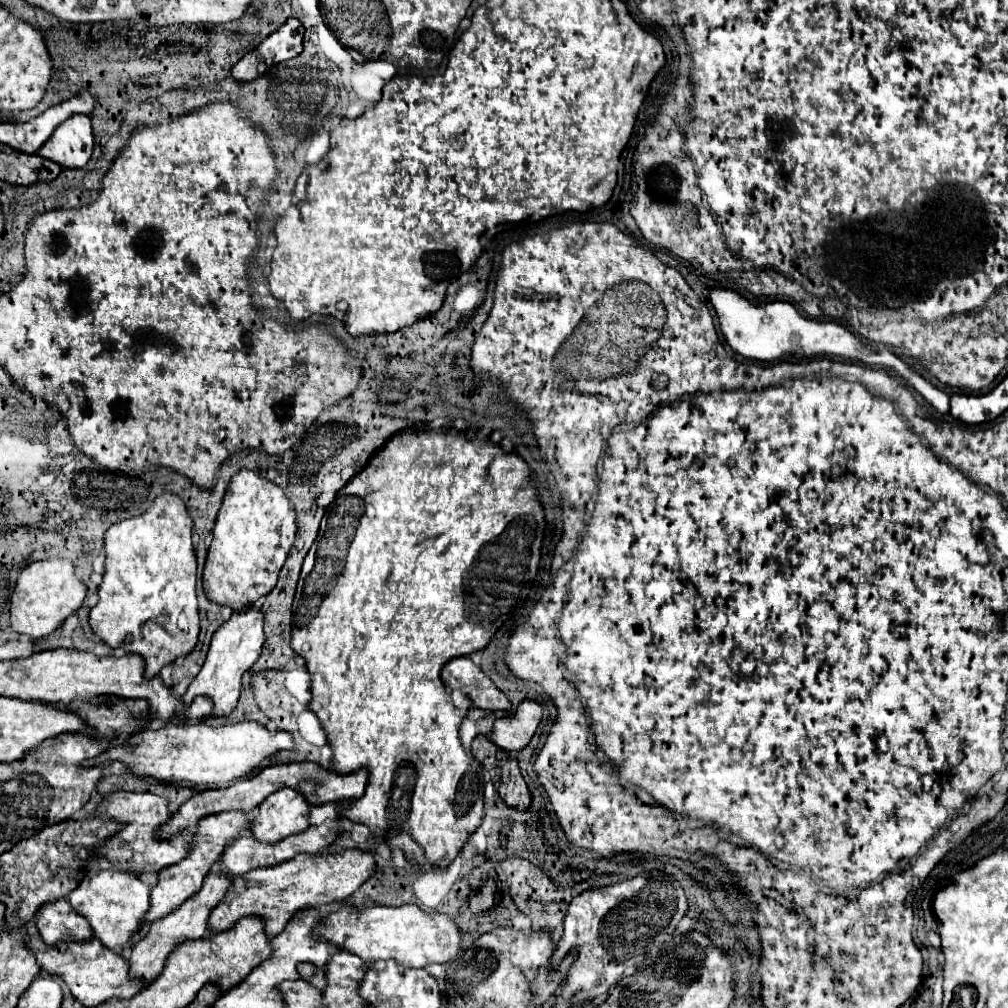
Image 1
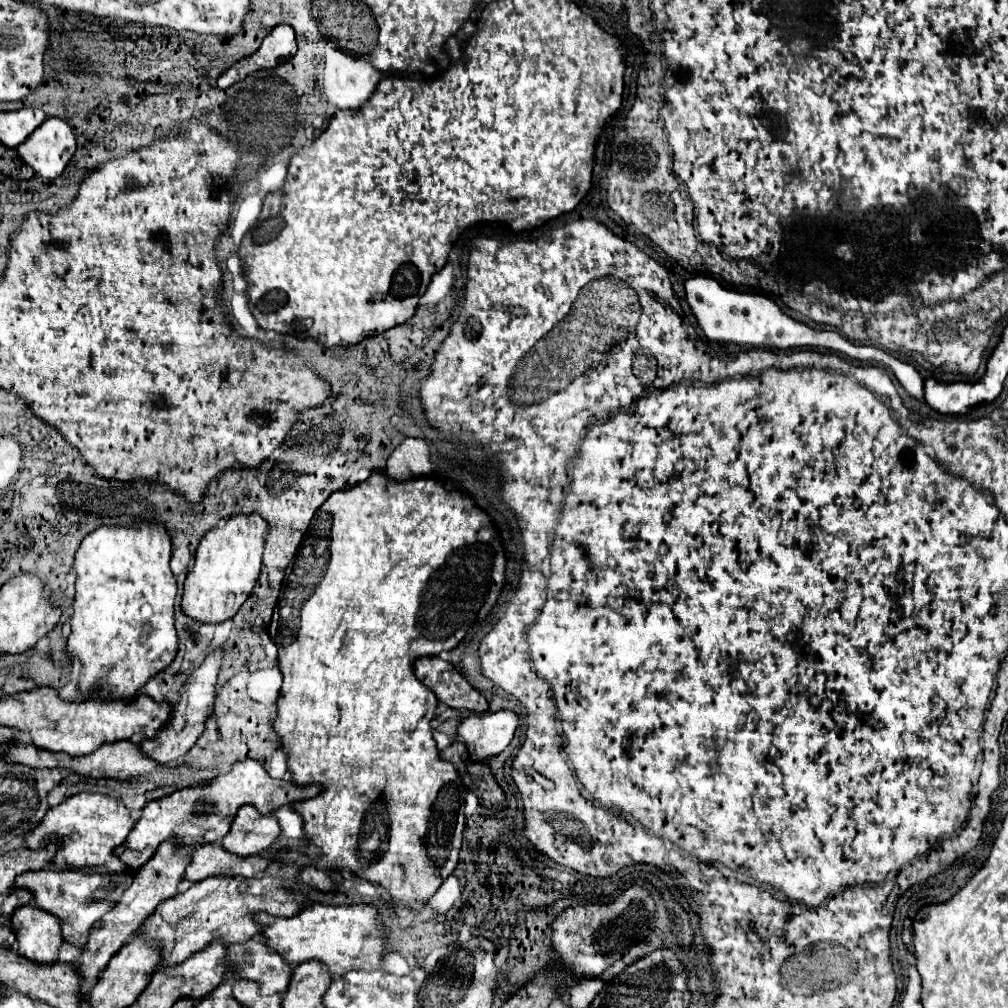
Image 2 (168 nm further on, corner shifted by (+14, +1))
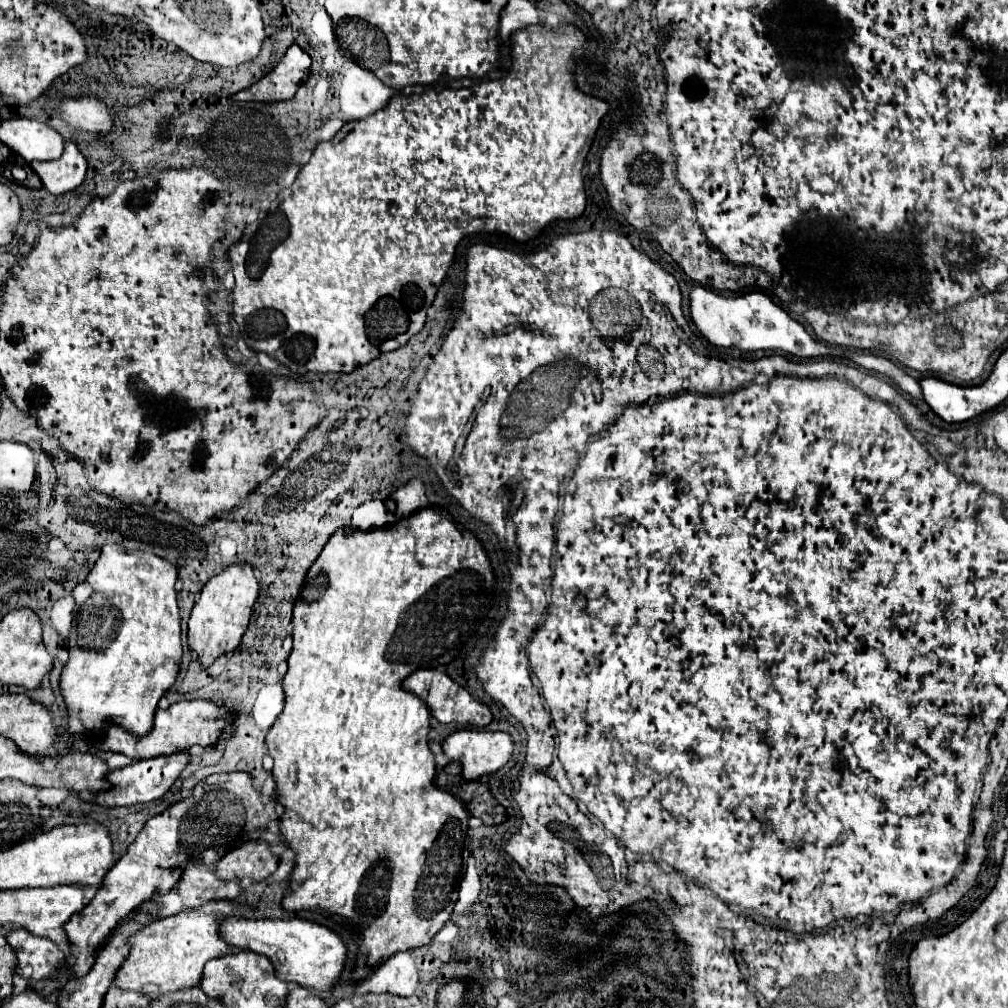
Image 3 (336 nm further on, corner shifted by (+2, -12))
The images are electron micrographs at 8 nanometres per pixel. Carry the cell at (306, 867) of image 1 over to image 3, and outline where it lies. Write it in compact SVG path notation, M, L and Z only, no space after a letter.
M213 899L205 903L201 909L187 909L171 917L161 917L149 923L143 931L131 937L131 953L123 961L121 969L115 975L115 985L121 989L131 989L145 993L149 997L157 997L163 993L171 993L183 987L195 987L203 973L203 967L209 959L223 957L225 953L235 953L237 949L223 941L219 933L219 925L225 917L251 917L257 911L255 905L239 903L239 901L225 901L229 913L219 911L221 899Z

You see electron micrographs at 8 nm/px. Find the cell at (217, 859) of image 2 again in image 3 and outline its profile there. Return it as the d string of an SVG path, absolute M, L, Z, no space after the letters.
M185 865L177 883L185 907L199 907L209 899L235 899L241 893L237 881L223 881L205 865Z

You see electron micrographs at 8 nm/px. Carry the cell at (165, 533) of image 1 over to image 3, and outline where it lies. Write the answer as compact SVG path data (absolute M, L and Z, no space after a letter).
M113 543L101 549L101 555L87 579L73 589L77 609L73 617L73 633L65 641L69 661L63 667L59 683L63 699L69 707L69 733L93 735L101 733L109 723L123 725L135 735L147 735L151 731L157 703L175 683L183 657L175 581L177 567L171 561L146 551L129 552Z

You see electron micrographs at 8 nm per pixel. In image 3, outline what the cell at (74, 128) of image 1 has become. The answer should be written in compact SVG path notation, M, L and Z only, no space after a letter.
M65 141L65 149L59 159L33 161L31 169L39 175L47 191L53 195L63 195L83 183L87 161L73 141Z

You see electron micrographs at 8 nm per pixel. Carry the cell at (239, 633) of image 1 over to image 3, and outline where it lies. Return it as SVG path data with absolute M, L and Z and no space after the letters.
M177 753L177 755L167 755L167 757L153 757L153 759L139 759L133 761L131 765L123 767L123 769L115 769L107 775L111 789L103 791L95 797L95 801L99 805L105 807L117 807L117 805L135 805L135 803L147 803L147 801L155 801L159 797L163 797L171 785L179 779L181 771L189 765L191 755L189 753Z

